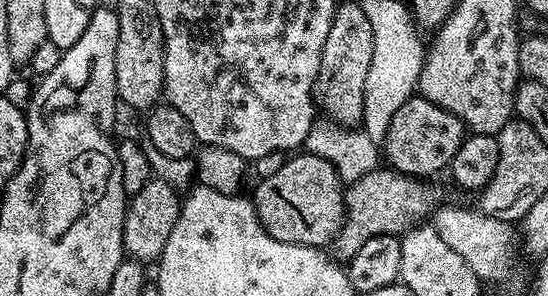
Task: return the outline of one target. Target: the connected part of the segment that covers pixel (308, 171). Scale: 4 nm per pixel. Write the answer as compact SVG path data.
M303 151L286 158L276 174L259 179L257 184L258 189L252 192L254 209L269 236L313 248L337 241L338 231L346 223L346 188L332 162Z

